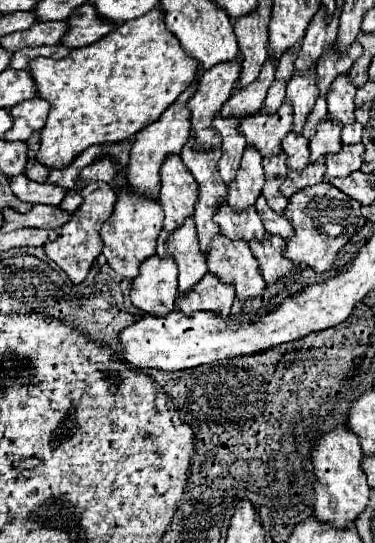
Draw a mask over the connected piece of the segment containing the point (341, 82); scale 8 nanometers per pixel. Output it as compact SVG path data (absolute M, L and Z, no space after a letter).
M347 74L337 76L335 82L329 86L327 104L329 104L329 114L331 114L331 118L335 122L341 122L341 124L355 122L355 116L353 116L353 110L355 110L355 104L353 104L355 90L357 88L349 82Z

